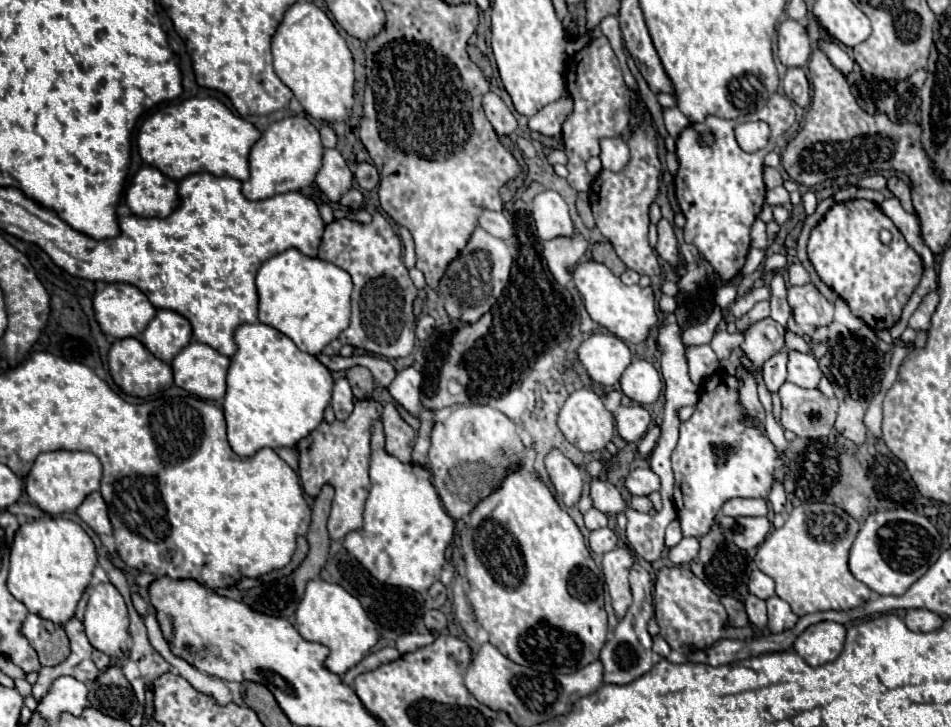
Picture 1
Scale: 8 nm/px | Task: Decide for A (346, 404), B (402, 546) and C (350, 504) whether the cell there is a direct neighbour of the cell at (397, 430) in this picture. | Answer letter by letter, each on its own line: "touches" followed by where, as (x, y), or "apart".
A: apart
B: touches (384, 448)
C: touches (382, 412)

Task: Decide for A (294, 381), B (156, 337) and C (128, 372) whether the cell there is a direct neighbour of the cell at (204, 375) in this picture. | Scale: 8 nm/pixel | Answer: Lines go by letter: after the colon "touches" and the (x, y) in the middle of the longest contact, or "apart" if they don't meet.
A: touches (226, 379)
B: touches (181, 350)
C: touches (172, 373)

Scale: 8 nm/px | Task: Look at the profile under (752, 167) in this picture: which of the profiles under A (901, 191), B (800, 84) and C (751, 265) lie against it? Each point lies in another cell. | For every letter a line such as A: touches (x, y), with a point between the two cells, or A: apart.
A: apart
B: touches (792, 101)
C: touches (745, 261)

